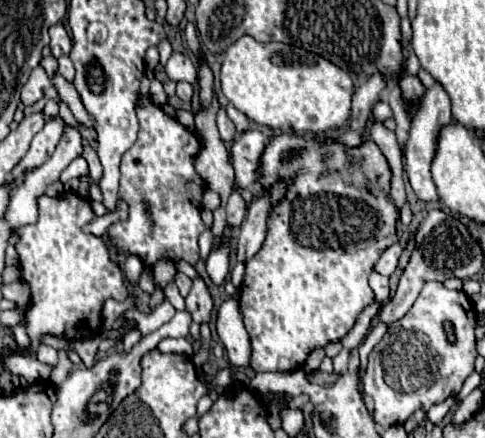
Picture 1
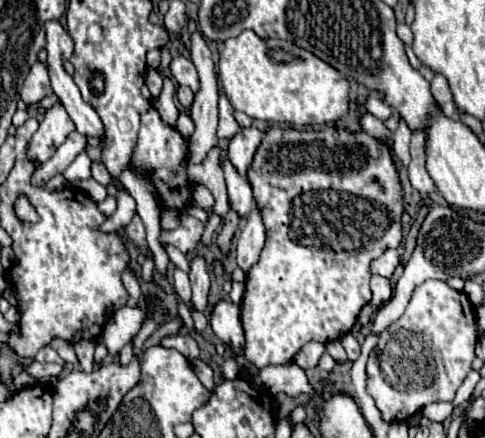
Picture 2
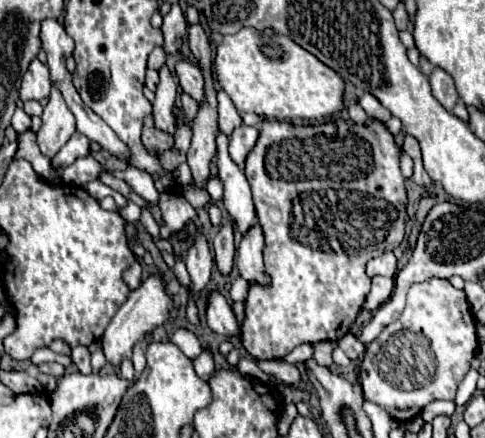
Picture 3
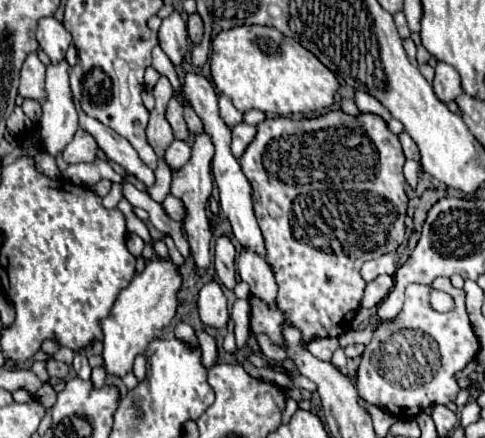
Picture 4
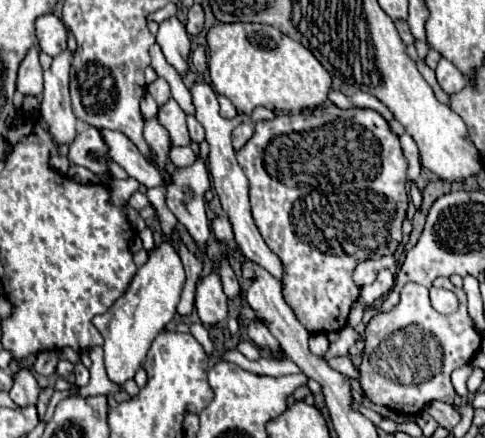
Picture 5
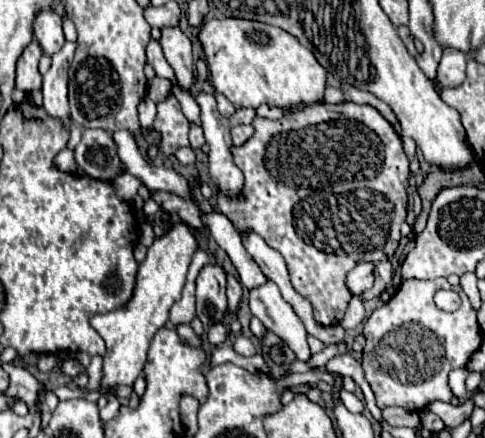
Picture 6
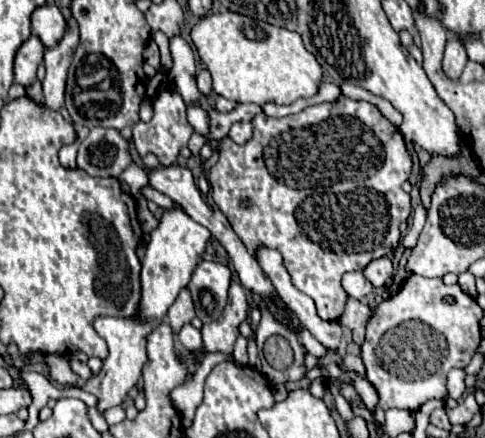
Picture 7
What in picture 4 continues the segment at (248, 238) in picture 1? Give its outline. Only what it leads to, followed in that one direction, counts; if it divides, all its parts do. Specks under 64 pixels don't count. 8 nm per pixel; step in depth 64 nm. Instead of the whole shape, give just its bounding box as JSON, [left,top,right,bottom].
[238,250,276,308]

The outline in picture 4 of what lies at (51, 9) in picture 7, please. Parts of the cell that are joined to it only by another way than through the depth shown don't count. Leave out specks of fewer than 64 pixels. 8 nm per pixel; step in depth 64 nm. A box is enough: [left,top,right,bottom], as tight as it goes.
[36,16,72,62]

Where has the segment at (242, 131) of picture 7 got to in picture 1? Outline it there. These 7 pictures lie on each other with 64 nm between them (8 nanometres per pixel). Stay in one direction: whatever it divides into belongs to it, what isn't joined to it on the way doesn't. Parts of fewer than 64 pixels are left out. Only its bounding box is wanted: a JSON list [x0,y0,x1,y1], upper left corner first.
[230,130,266,188]

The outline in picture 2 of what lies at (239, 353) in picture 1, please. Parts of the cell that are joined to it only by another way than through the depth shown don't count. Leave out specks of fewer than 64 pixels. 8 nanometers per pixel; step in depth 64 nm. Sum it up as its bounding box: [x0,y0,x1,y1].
[210,300,244,350]

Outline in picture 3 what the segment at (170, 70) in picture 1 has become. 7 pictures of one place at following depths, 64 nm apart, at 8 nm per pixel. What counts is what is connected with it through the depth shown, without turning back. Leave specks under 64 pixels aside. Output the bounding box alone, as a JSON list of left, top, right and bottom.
[176,60,204,104]

